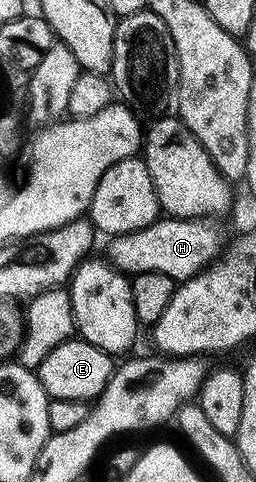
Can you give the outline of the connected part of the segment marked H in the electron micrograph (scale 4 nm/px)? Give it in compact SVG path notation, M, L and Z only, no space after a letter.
M165 216L136 233L113 236L106 257L125 275L161 273L177 283L187 281L195 273L207 269L225 248L226 240L216 225L219 224L208 219Z

